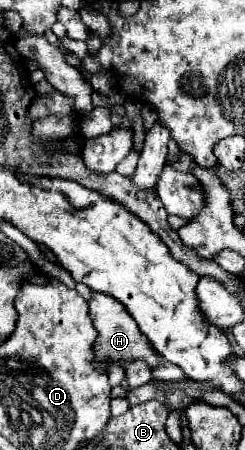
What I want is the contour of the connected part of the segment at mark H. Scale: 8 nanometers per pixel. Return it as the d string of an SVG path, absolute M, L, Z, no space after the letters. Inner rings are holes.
M93 292L93 298L89 302L89 314L91 314L95 330L99 332L95 342L95 362L99 370L107 370L109 364L125 366L125 362L133 362L133 360L145 360L151 368L159 366L159 354L153 350L149 340L141 334L135 320L129 316L125 306L121 306L121 302L113 300L107 294Z

